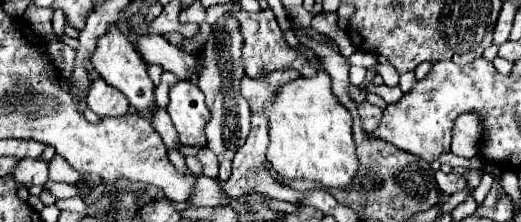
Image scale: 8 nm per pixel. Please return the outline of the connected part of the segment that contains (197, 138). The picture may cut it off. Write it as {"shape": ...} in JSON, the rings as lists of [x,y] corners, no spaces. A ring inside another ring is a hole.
{"shape":[[[179,80],[169,90],[167,112],[179,134],[183,146],[205,146],[205,124],[209,122],[209,108],[205,106],[205,96],[191,80]]]}

